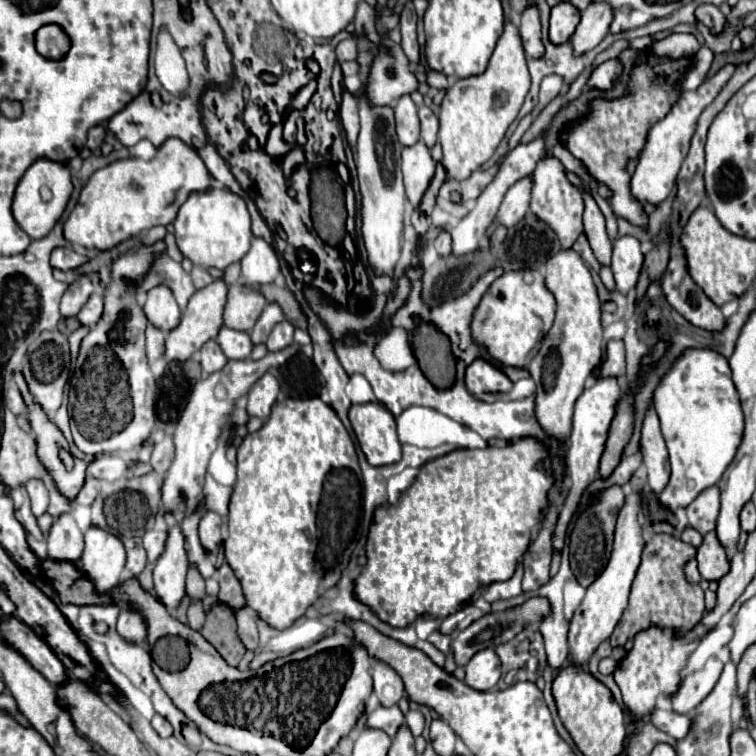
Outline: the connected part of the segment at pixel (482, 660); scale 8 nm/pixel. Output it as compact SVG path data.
M484 649L468 661L464 671L468 687L476 691L492 691L500 679L500 659L494 649Z

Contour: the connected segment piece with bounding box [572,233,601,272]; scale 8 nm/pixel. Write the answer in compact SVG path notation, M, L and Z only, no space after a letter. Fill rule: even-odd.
M581 234L572 247L593 270L599 272L601 265L596 259L585 234Z

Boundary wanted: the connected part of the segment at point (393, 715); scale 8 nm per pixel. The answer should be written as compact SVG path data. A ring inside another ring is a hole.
M398 705L394 707L378 707L376 711L372 711L366 719L366 725L368 727L374 727L374 729L382 729L386 731L390 737L394 737L398 733L398 729L404 725L404 713L398 709Z

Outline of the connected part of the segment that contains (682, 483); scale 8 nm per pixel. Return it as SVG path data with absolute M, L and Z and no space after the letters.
M686 349L654 391L662 435L670 453L670 483L658 495L664 507L688 507L700 491L716 485L732 463L744 433L744 415L728 359L714 349Z

